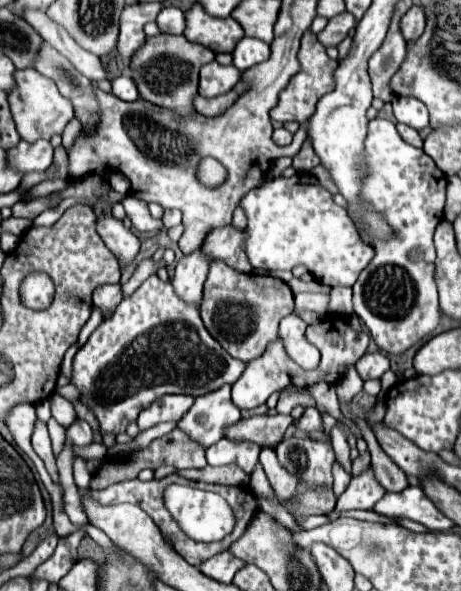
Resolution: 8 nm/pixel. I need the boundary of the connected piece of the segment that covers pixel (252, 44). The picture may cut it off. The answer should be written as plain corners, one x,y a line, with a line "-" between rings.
243,37
237,47
233,49
233,65
239,71
247,71
249,67
267,61
271,55
271,49
267,43
253,39
253,37

